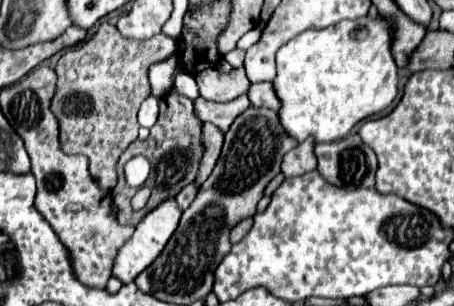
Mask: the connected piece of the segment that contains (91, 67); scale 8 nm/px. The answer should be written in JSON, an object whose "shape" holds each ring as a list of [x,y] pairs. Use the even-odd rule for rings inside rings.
{"shape":[[[102,22],[98,32],[84,42],[80,48],[70,48],[56,64],[58,84],[56,94],[52,98],[50,110],[56,114],[60,124],[60,148],[64,154],[82,154],[90,162],[90,174],[94,182],[102,190],[112,190],[116,186],[116,162],[120,154],[128,148],[130,142],[138,138],[138,120],[136,112],[144,98],[150,96],[150,82],[148,82],[148,68],[160,60],[166,60],[178,52],[178,40],[166,34],[156,34],[150,40],[132,42],[122,38],[116,26]]]}

